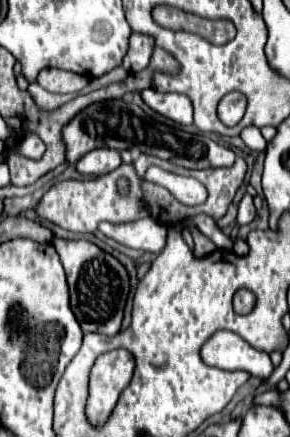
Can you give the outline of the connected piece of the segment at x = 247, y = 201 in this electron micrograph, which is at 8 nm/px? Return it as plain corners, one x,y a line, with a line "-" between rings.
246,193
238,205
238,225
248,225
252,223
252,219
256,217
256,209
254,209
254,203
252,203
252,197

